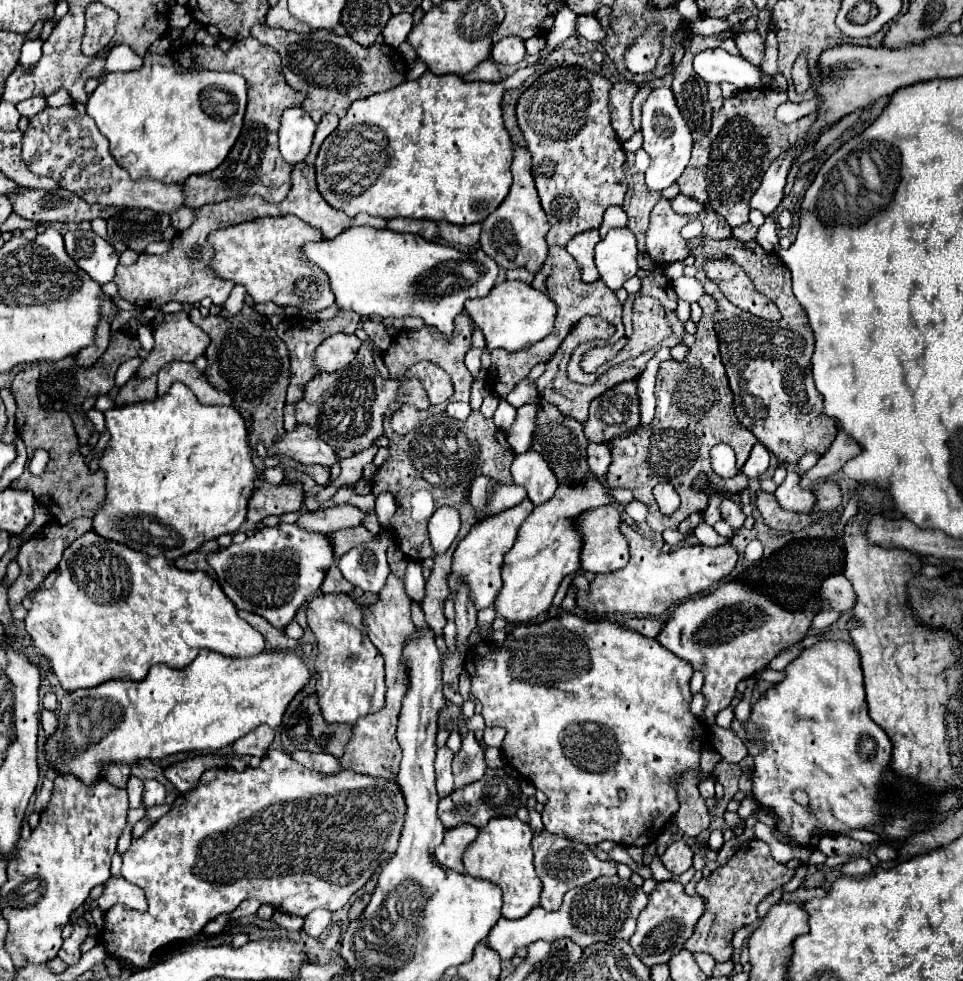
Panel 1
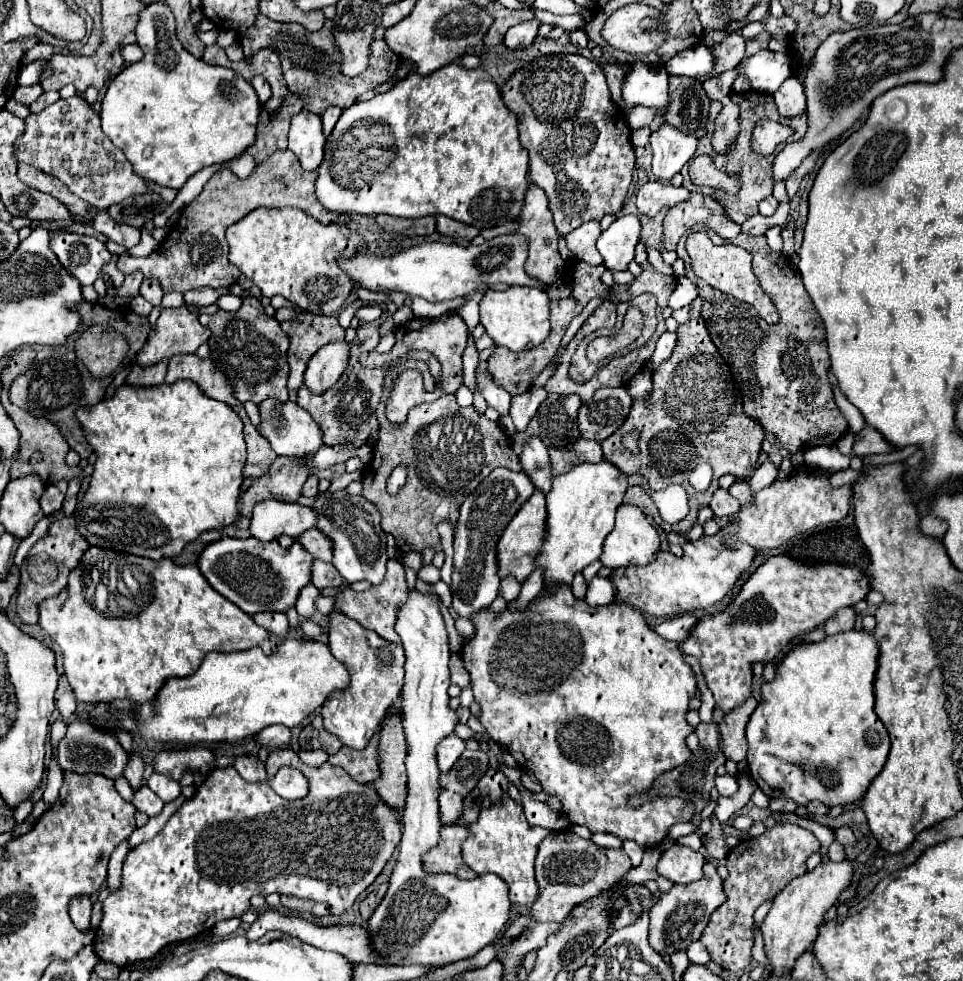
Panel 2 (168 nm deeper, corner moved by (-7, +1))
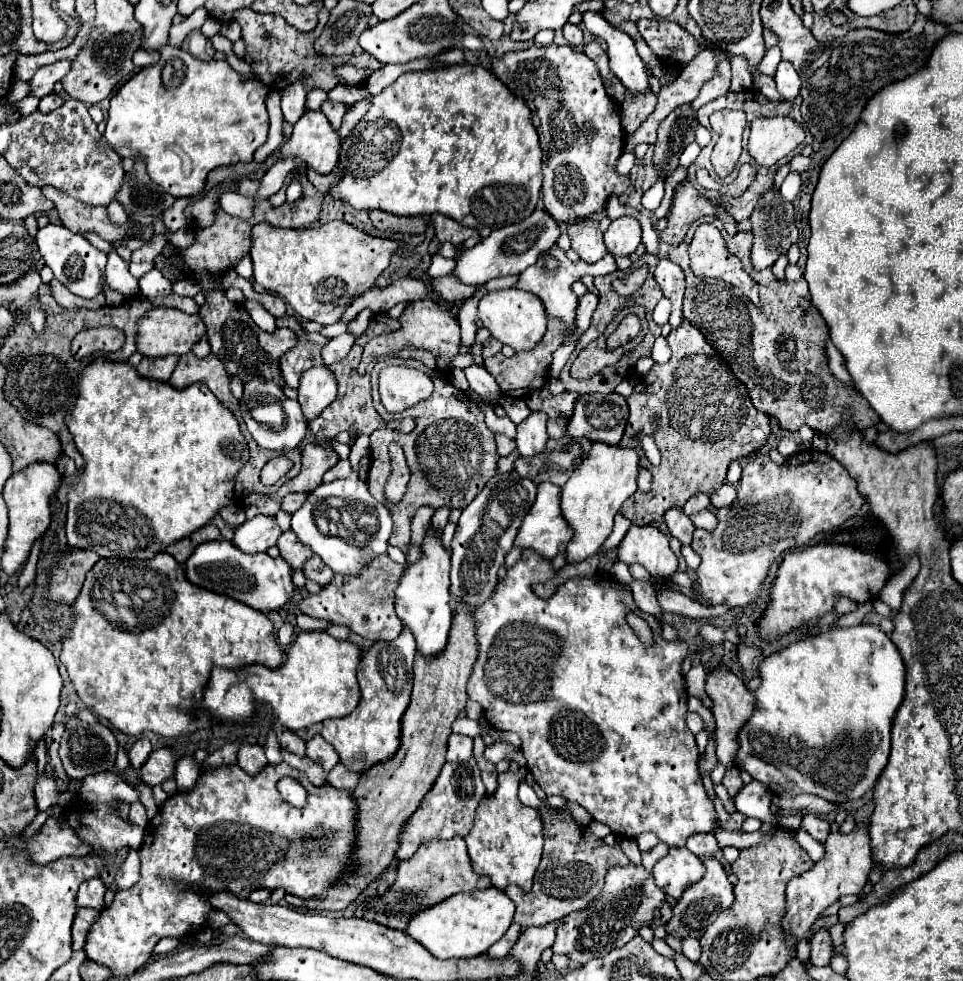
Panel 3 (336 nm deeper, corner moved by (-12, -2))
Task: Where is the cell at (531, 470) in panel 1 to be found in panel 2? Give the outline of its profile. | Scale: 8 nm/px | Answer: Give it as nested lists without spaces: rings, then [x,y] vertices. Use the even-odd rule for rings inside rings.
[[[531,439],[525,443],[523,453],[521,453],[521,465],[523,471],[531,477],[535,487],[543,493],[549,493],[553,473],[551,473],[551,463],[549,463],[549,451],[539,439]]]

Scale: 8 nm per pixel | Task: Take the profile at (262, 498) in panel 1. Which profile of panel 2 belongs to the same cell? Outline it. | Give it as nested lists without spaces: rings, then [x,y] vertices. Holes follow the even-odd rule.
[[[277,457],[267,475],[255,479],[247,477],[243,481],[243,491],[239,499],[239,507],[243,507],[243,517],[251,517],[255,503],[263,499],[275,497],[287,503],[295,503],[301,497],[307,477],[309,467],[301,457]]]

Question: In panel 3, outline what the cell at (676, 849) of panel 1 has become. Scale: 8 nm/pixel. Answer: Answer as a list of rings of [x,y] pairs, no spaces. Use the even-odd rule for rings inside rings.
[[[670,848],[668,854],[656,862],[652,874],[656,886],[660,886],[664,894],[678,900],[688,886],[706,874],[706,868],[688,848]]]

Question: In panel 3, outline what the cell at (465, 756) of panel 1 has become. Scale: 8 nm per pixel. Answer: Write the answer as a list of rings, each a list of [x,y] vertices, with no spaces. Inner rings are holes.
[[[470,758],[468,762],[446,762],[432,790],[424,796],[420,808],[404,824],[400,840],[398,840],[396,858],[398,860],[412,858],[418,846],[430,840],[450,840],[454,836],[466,836],[474,826],[474,812],[480,800],[484,798],[484,794],[486,794],[486,788],[484,788],[484,782],[480,778],[480,768],[476,766],[474,758]]]

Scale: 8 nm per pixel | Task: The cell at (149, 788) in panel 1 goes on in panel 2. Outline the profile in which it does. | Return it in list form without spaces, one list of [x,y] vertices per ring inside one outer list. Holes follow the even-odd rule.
[[[143,785],[143,787],[135,793],[133,805],[135,805],[139,811],[147,813],[149,817],[153,817],[153,815],[161,813],[161,809],[163,809],[165,803],[163,803],[163,801],[159,799],[159,795],[155,795],[147,785]]]

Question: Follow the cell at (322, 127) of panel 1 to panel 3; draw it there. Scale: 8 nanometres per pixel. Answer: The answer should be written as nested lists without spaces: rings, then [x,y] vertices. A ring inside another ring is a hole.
[[[326,100],[326,102],[320,106],[320,110],[326,114],[326,118],[330,120],[332,128],[334,128],[334,130],[338,130],[338,128],[340,128],[340,124],[342,124],[344,114],[348,112],[348,106],[346,106],[346,104],[340,104],[340,102]]]

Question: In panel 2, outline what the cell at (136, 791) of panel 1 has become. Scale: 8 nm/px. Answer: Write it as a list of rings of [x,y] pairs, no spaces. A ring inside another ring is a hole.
[[[133,753],[129,757],[129,763],[127,763],[127,771],[125,771],[125,777],[129,781],[129,785],[133,787],[133,791],[137,791],[141,785],[143,785],[143,761],[137,753]]]

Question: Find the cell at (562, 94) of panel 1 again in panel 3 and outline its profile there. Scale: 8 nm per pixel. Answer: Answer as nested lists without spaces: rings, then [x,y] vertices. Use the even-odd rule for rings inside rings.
[[[550,44],[550,46],[546,46],[546,48],[526,48],[526,50],[518,50],[518,52],[506,52],[506,54],[502,54],[500,58],[496,58],[496,60],[492,60],[492,70],[494,70],[494,74],[516,94],[516,96],[520,96],[522,100],[526,100],[526,96],[534,96],[532,98],[532,108],[534,108],[534,112],[536,112],[536,118],[540,120],[540,124],[538,124],[538,134],[540,134],[540,146],[542,146],[542,150],[544,150],[544,184],[542,184],[542,196],[544,196],[544,206],[546,206],[546,210],[554,216],[554,220],[558,220],[558,222],[566,222],[566,224],[572,224],[574,220],[578,220],[578,218],[586,218],[586,216],[590,216],[592,212],[604,212],[604,204],[606,204],[606,200],[608,200],[608,196],[610,194],[624,194],[626,190],[628,190],[628,186],[630,186],[630,178],[628,176],[620,176],[620,174],[616,174],[616,170],[614,170],[614,166],[616,166],[616,160],[622,156],[622,150],[624,150],[624,134],[622,134],[622,126],[620,126],[620,106],[618,106],[618,102],[614,102],[608,94],[606,94],[606,90],[604,90],[604,84],[602,84],[602,78],[600,78],[600,74],[598,74],[598,68],[596,68],[596,64],[586,56],[586,54],[582,54],[578,48],[574,48],[574,46],[554,46],[554,44]]]

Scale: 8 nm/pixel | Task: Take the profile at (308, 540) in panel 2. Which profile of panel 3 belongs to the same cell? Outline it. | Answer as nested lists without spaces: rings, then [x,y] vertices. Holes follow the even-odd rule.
[[[292,530],[284,532],[278,542],[276,548],[280,550],[280,558],[284,558],[292,568],[302,568],[304,562],[312,556],[312,550],[306,548],[304,544],[300,544],[296,540],[296,534],[292,534]]]

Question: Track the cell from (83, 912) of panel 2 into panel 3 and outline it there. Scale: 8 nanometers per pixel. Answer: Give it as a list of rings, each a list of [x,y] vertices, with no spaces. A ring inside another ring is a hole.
[[[92,878],[88,882],[82,882],[80,890],[78,890],[78,898],[76,898],[76,904],[78,908],[96,908],[96,910],[102,910],[104,908],[104,892],[106,892],[106,886],[102,882],[102,878]]]

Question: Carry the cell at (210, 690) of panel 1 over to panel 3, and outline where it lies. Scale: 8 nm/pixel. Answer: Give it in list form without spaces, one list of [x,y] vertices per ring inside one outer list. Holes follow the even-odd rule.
[[[300,632],[290,646],[286,662],[276,670],[266,666],[246,666],[236,672],[214,668],[204,690],[204,710],[210,710],[220,720],[220,726],[244,724],[254,718],[256,708],[268,708],[290,730],[308,728],[326,718],[342,718],[360,702],[356,680],[360,658],[360,646],[350,640],[336,640],[326,632]]]

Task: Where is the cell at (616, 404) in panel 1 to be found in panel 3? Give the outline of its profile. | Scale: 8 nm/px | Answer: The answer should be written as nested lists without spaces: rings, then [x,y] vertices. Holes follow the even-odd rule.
[[[584,394],[584,396],[578,396],[578,400],[576,400],[576,406],[574,406],[568,426],[566,426],[566,432],[572,438],[584,436],[592,442],[618,444],[624,436],[626,422],[628,422],[628,404],[626,404],[624,396],[620,396],[620,394]]]

